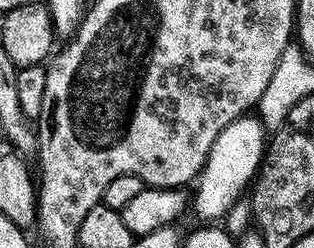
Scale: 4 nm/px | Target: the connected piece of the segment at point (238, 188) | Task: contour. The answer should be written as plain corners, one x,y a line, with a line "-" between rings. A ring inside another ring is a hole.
245,114
230,122
218,134
214,146
210,146
208,160
204,163
198,179
195,181
194,208
201,216
201,221
216,222
227,214
228,208
234,206
239,196
245,195
256,172
260,169
260,161
264,158
266,147
266,129
255,115

